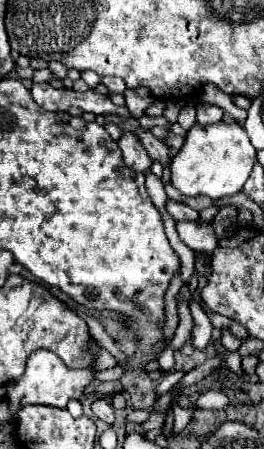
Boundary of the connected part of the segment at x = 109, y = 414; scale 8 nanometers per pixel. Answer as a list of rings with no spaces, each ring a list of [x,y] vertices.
[[[95,400],[93,406],[91,406],[91,410],[93,410],[93,414],[99,420],[103,420],[107,424],[113,424],[113,406],[107,400]]]

